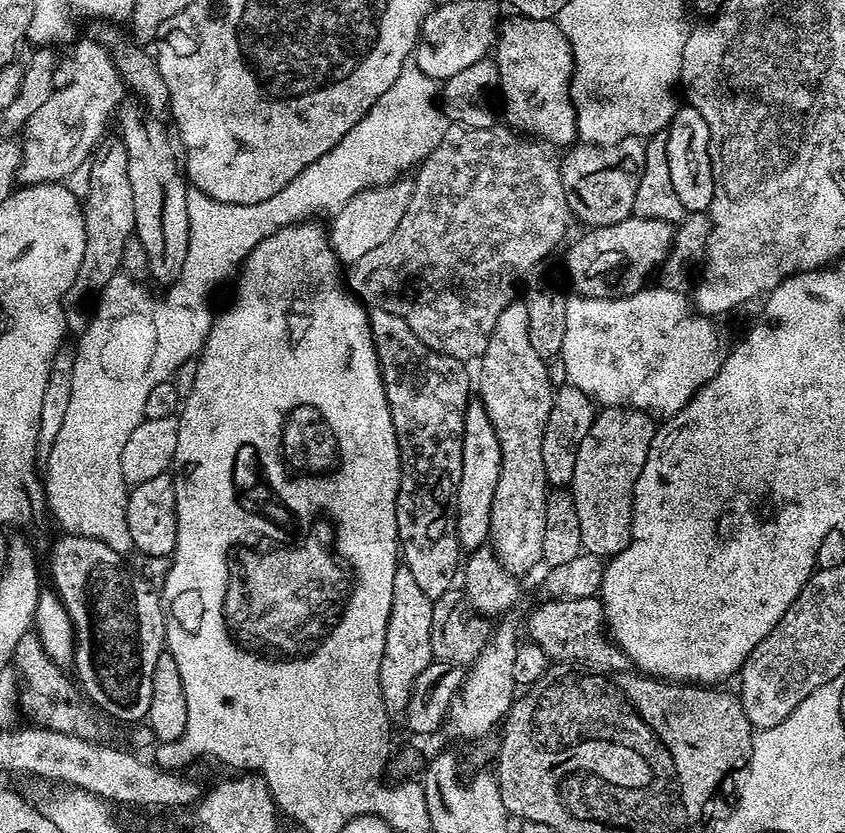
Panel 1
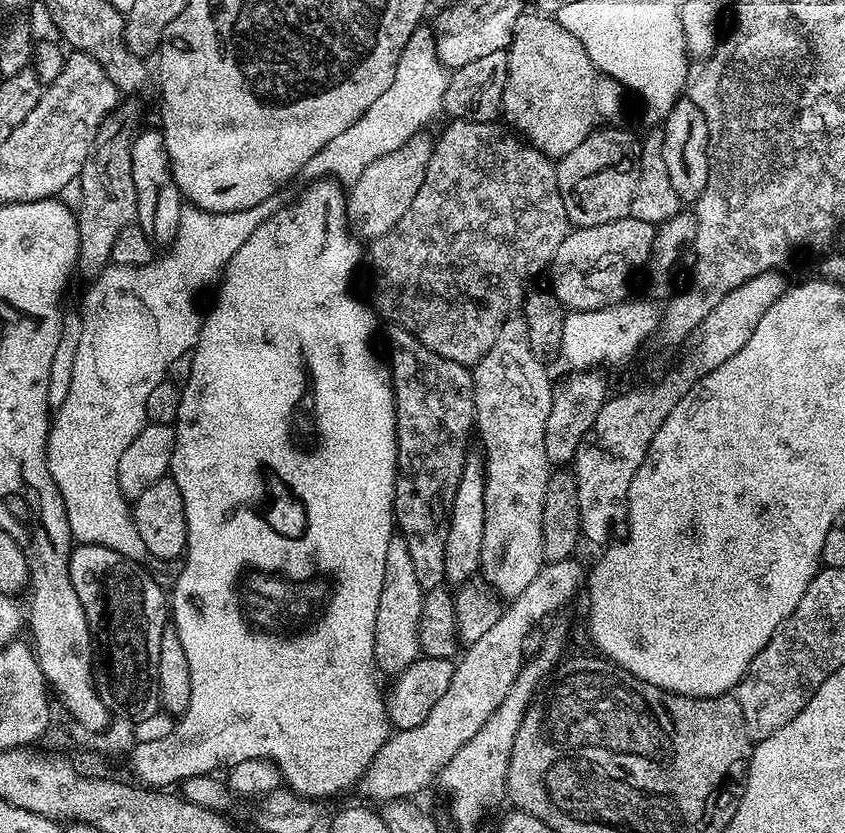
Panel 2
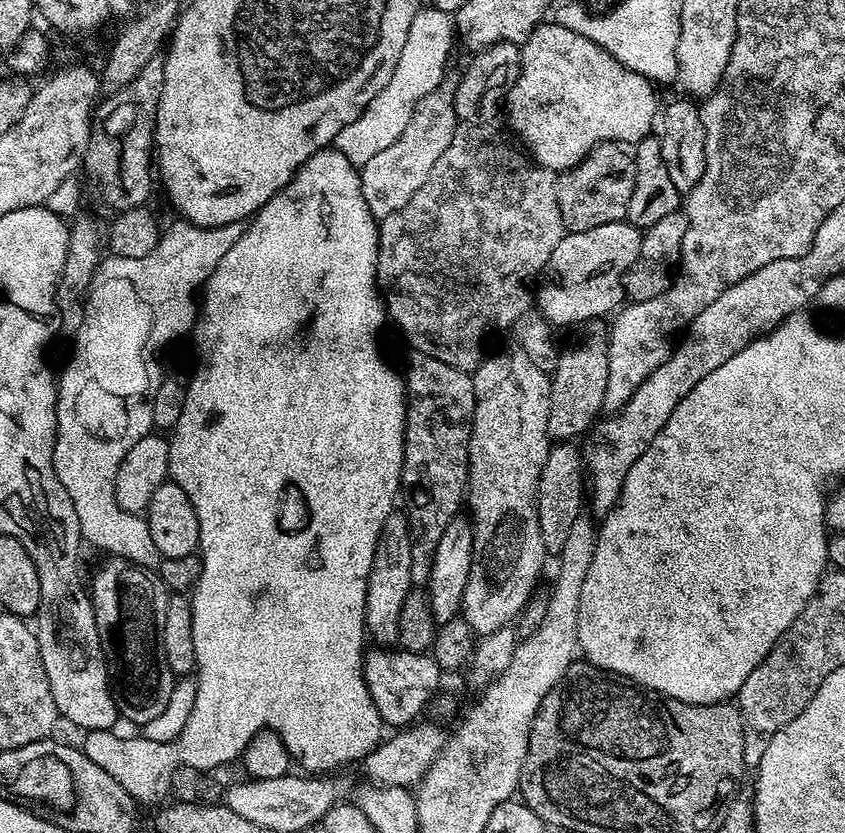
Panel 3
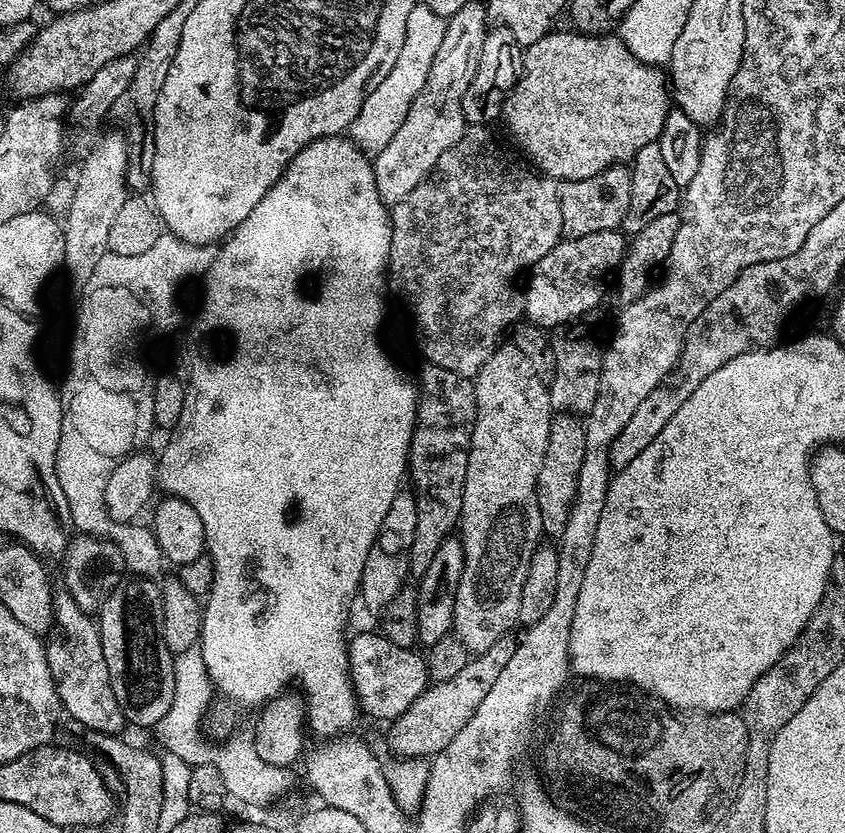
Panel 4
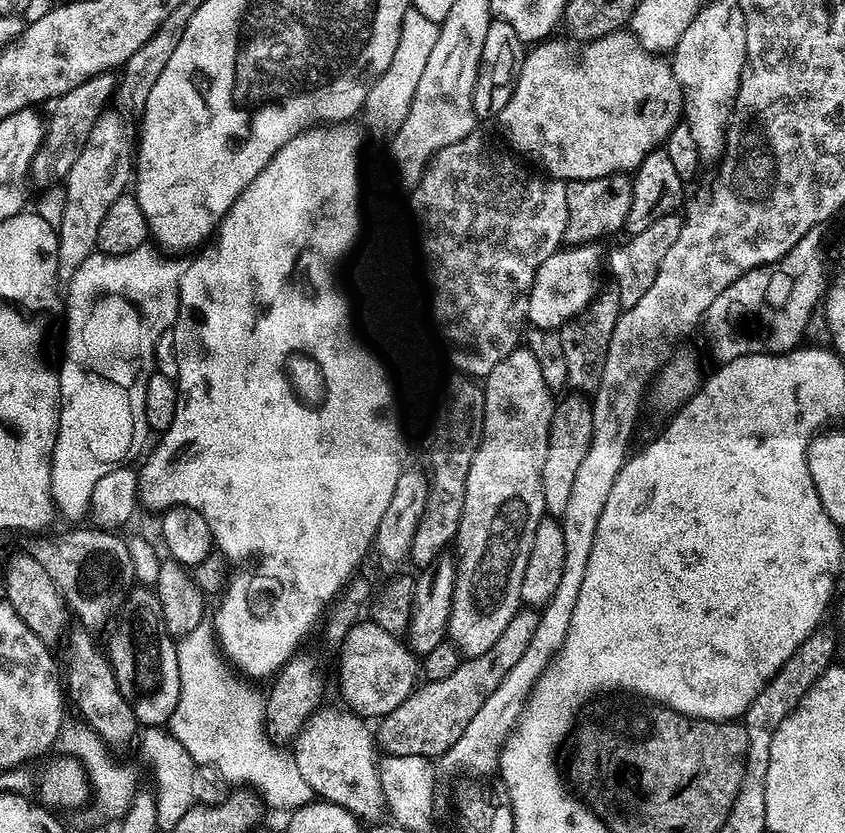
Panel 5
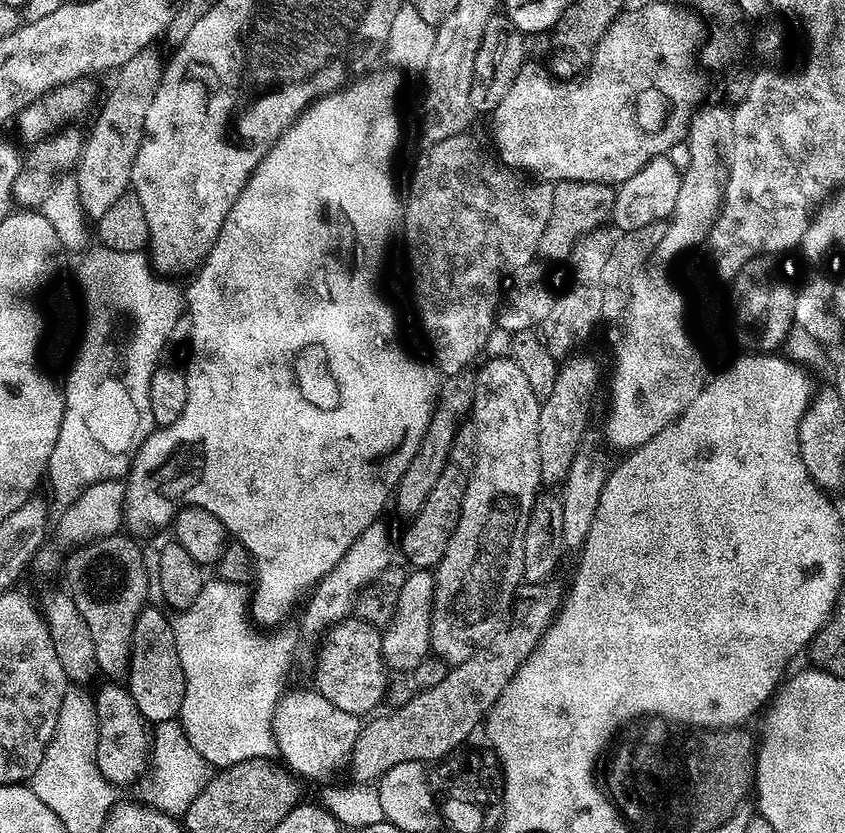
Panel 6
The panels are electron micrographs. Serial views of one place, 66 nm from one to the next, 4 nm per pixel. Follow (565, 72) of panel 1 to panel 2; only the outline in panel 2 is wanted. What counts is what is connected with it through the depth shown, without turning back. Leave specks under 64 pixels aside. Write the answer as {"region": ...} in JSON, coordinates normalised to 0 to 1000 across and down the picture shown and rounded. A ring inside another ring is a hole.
{"region":[[[621,17],[611,26],[606,50],[599,59],[601,92],[592,127],[595,143],[601,143],[600,148],[624,172],[638,182],[662,190],[675,185],[675,180],[679,180],[679,175],[690,170],[711,146],[728,145],[724,143],[734,134],[736,107],[724,92],[714,90],[701,78],[689,50],[684,50],[684,46],[679,46],[679,41],[670,36],[670,31],[662,29],[652,18],[633,18]]]}

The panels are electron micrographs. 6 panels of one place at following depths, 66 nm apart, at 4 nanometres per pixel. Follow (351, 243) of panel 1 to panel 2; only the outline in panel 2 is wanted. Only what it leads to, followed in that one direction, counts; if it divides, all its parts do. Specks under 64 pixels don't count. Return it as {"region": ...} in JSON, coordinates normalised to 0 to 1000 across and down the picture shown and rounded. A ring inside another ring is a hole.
{"region":[[[498,161],[485,166],[480,175],[447,190],[440,194],[424,215],[415,217],[409,230],[412,247],[412,267],[418,280],[432,283],[436,291],[457,282],[462,275],[485,252],[485,242],[490,242],[490,233],[495,233],[495,223],[504,214],[504,199],[511,188],[512,164]]]}

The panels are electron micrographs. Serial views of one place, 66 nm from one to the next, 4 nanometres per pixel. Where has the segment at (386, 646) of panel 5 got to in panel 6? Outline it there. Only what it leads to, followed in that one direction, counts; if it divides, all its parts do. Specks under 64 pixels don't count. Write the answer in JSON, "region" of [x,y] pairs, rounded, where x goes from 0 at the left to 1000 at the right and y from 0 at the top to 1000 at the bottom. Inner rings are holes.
{"region":[[[413,742],[398,749],[381,776],[383,780],[374,800],[373,830],[395,843],[400,852],[409,852],[409,857],[431,862],[444,856],[459,831],[462,802],[454,794],[453,770],[451,755],[428,742]]]}

